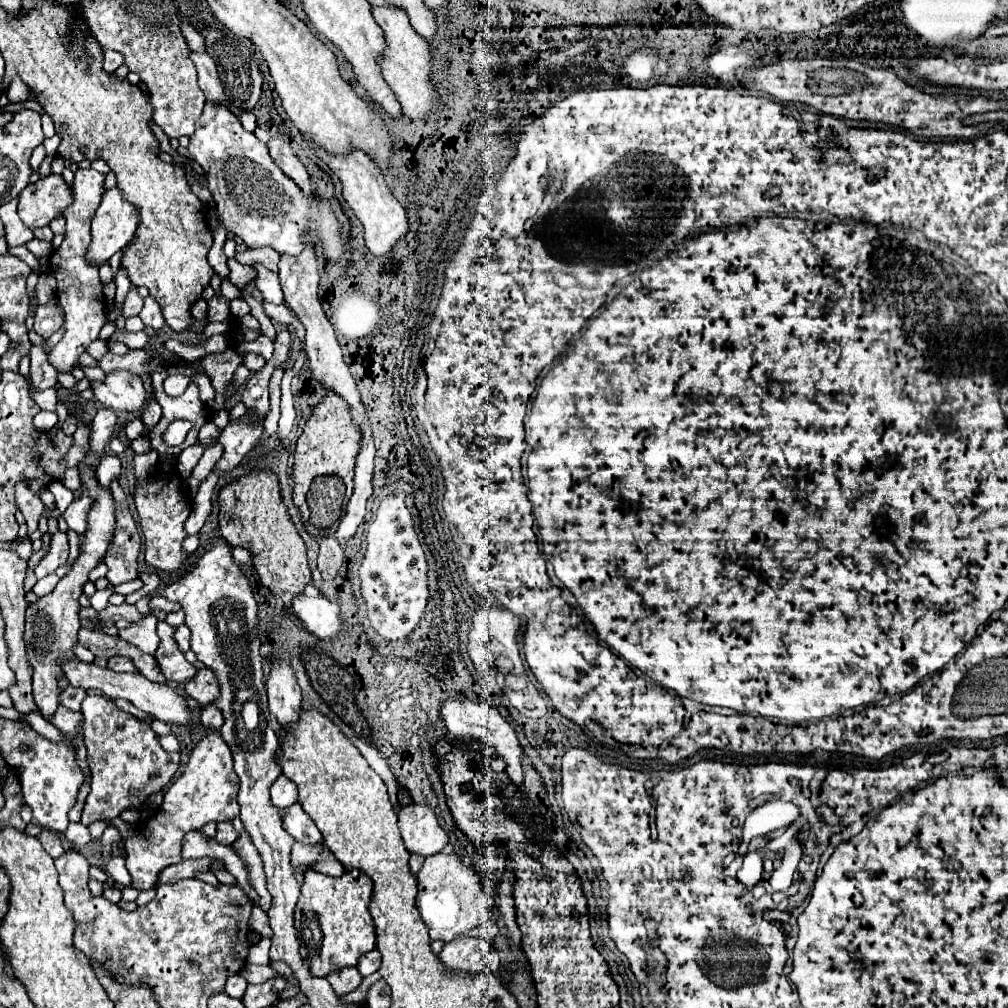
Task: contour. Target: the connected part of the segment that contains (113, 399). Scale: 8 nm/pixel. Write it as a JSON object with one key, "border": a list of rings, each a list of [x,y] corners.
{"border":[[[128,370],[108,372],[104,380],[90,382],[90,388],[102,406],[116,412],[138,412],[146,406],[146,390],[142,378]]]}

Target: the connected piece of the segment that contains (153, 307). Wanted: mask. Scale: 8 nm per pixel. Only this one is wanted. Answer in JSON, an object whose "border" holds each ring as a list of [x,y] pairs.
{"border":[[[146,296],[144,298],[144,308],[140,312],[140,318],[142,318],[142,322],[146,326],[150,326],[154,330],[160,330],[164,326],[164,318],[162,318],[160,306],[158,306],[158,302],[152,296]]]}

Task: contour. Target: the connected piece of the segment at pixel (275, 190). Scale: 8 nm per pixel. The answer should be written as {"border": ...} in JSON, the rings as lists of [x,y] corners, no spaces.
{"border":[[[206,100],[202,116],[196,122],[196,132],[190,136],[188,152],[206,172],[208,190],[214,196],[222,224],[234,236],[240,236],[248,248],[270,246],[280,254],[296,254],[302,248],[300,232],[308,228],[322,258],[342,258],[344,244],[340,240],[340,224],[330,204],[316,196],[308,200],[300,188],[276,168],[266,146],[252,132],[246,132],[238,116],[224,104]]]}

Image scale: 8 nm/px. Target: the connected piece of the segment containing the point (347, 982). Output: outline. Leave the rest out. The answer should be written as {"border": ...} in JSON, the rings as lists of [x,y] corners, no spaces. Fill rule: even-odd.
{"border":[[[342,968],[338,972],[328,974],[326,980],[334,988],[334,992],[340,996],[340,994],[348,994],[348,992],[356,990],[358,984],[362,982],[362,976],[356,972],[356,968]]]}

